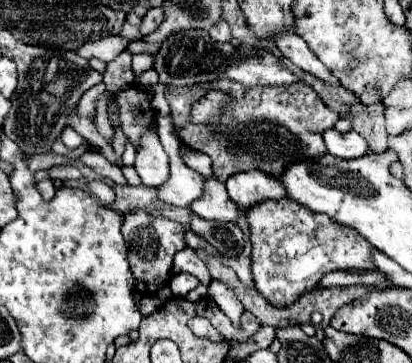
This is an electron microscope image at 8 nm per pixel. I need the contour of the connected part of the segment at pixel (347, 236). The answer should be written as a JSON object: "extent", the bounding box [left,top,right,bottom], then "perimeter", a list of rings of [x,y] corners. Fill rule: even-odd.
{"extent":[247,197,375,307],"perimeter":[[[285,197],[279,201],[263,201],[257,203],[255,207],[247,209],[247,219],[251,225],[251,271],[253,271],[253,281],[257,291],[269,299],[271,305],[275,307],[289,307],[299,299],[305,291],[311,291],[325,273],[335,271],[335,269],[375,269],[375,263],[371,261],[371,245],[355,233],[355,229],[337,223],[325,213],[313,213],[305,205]]]}

